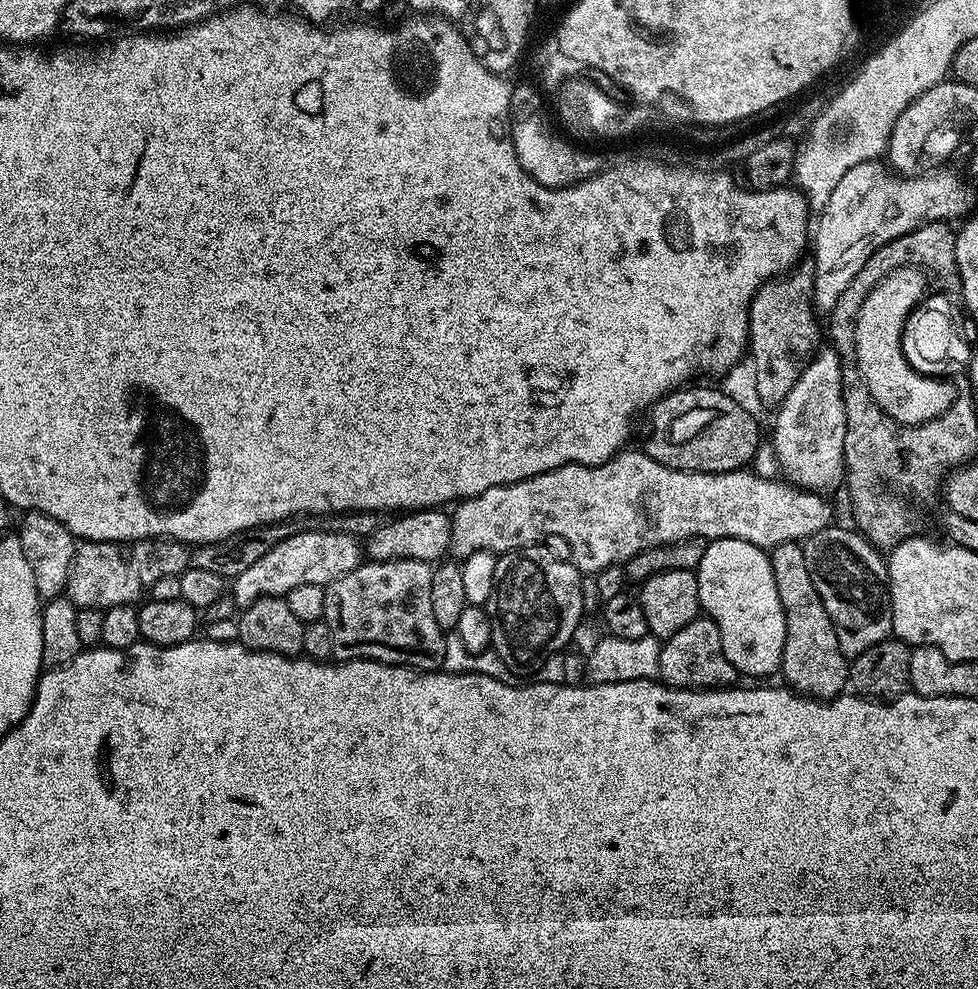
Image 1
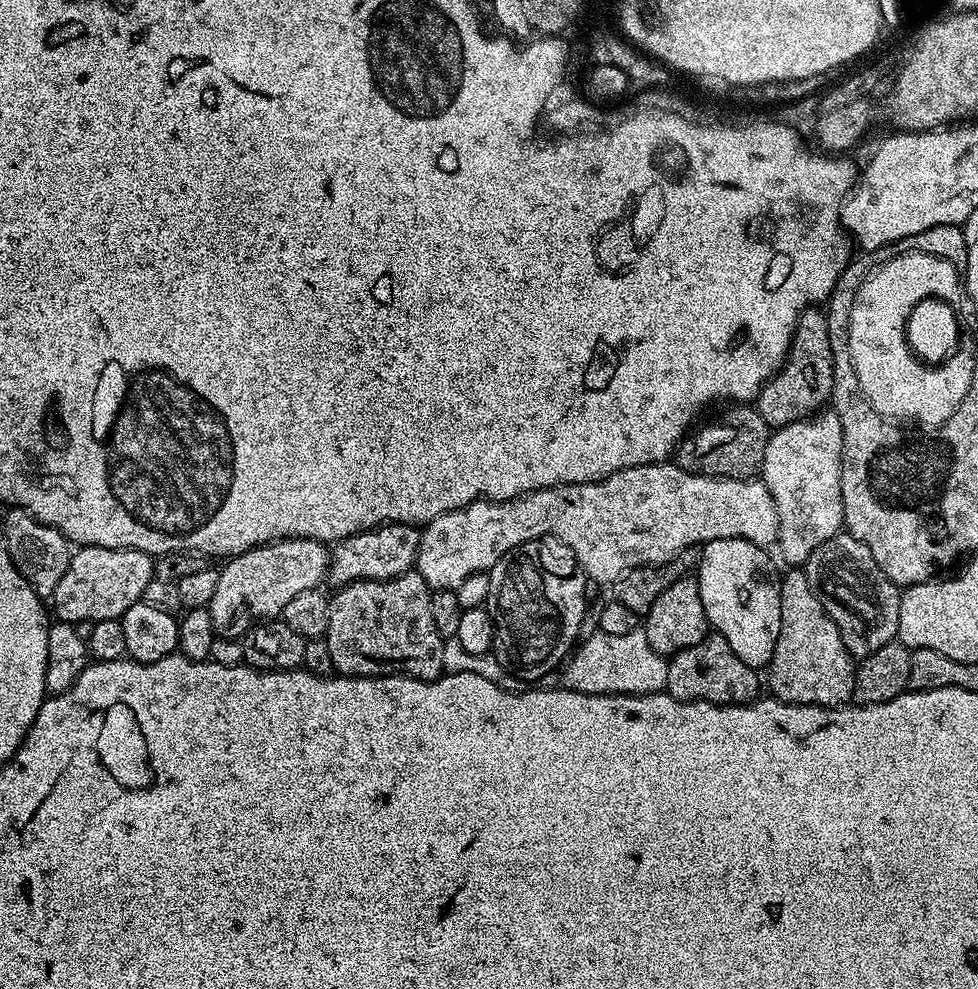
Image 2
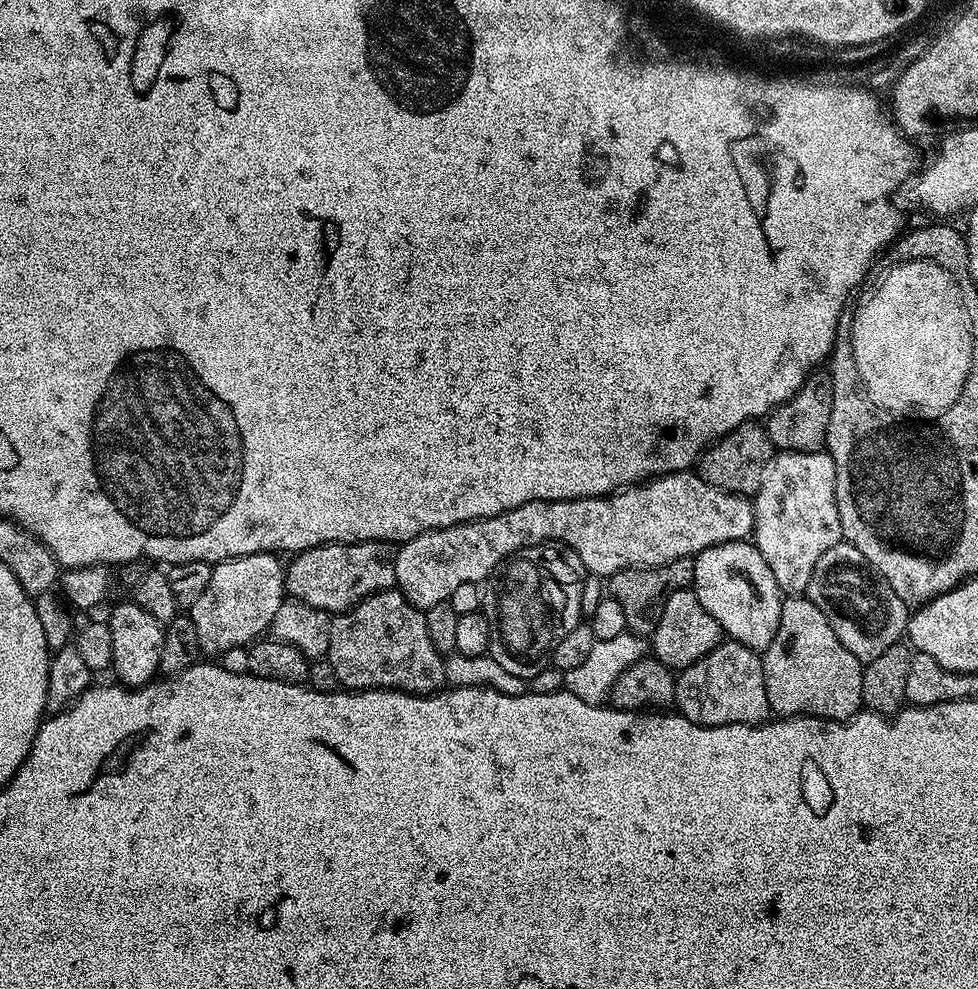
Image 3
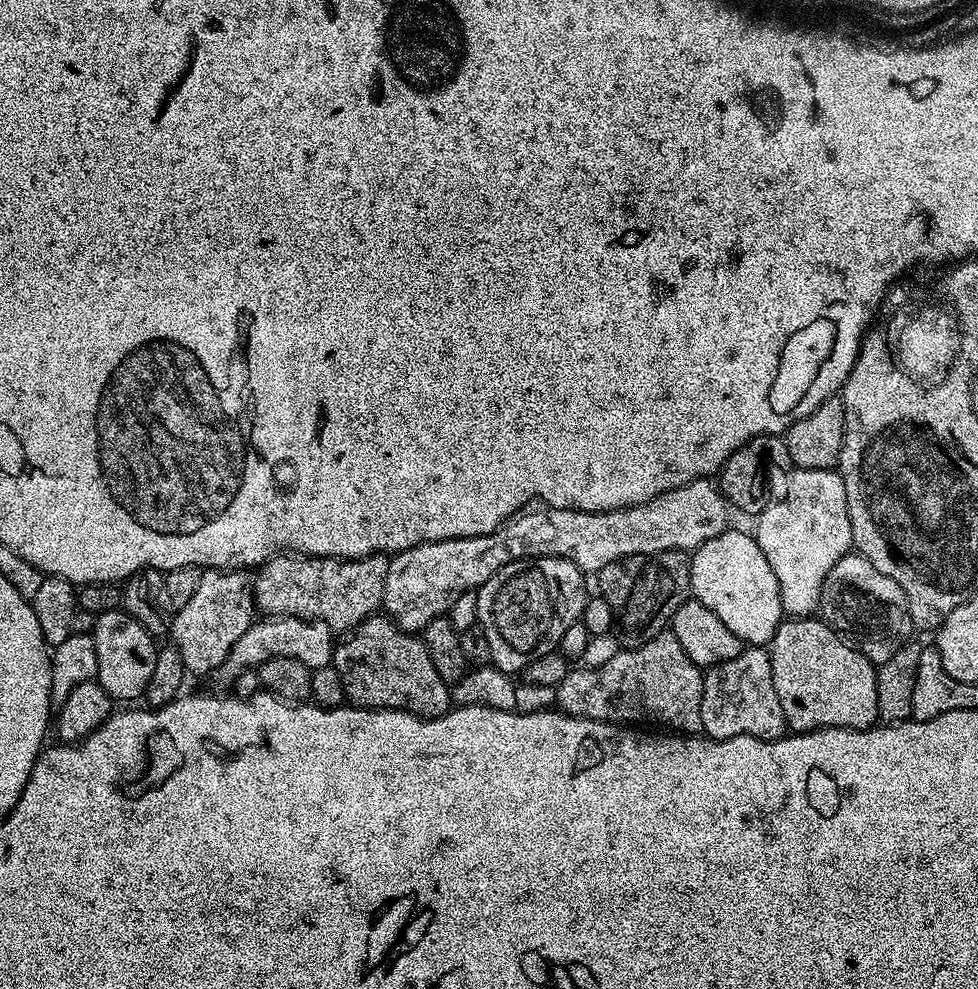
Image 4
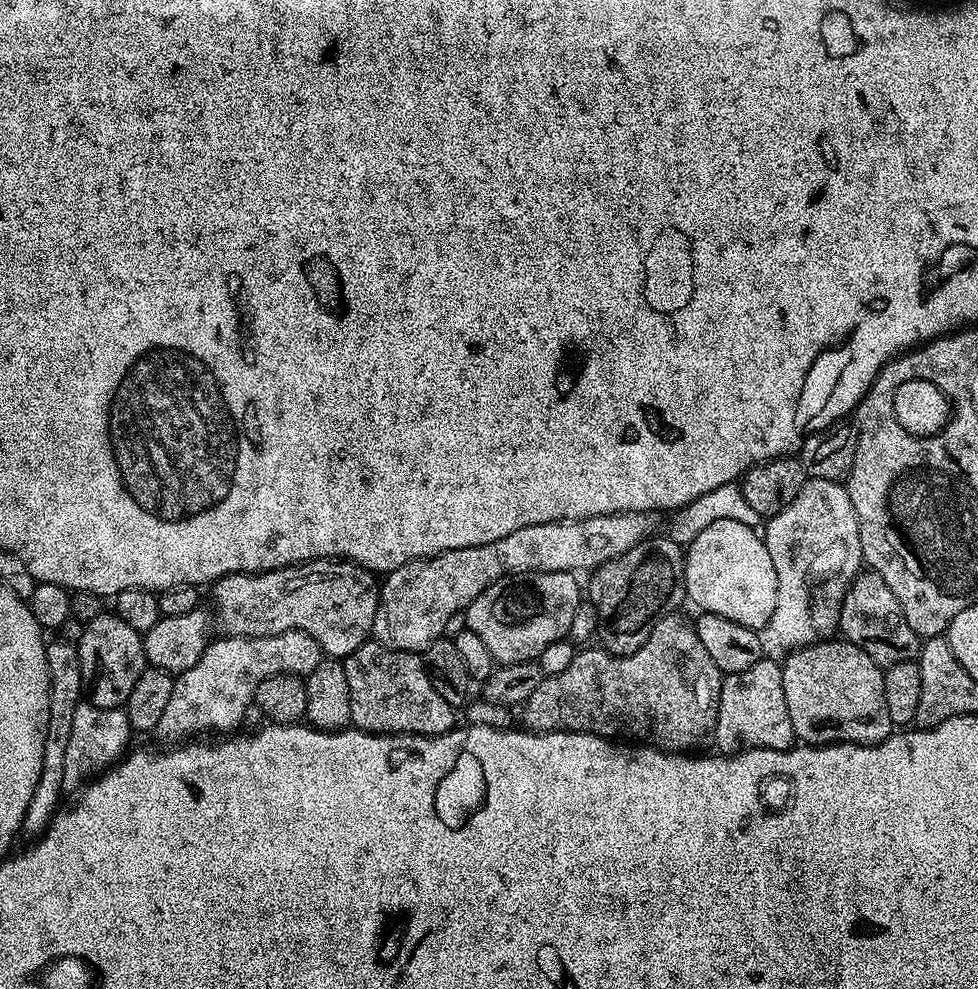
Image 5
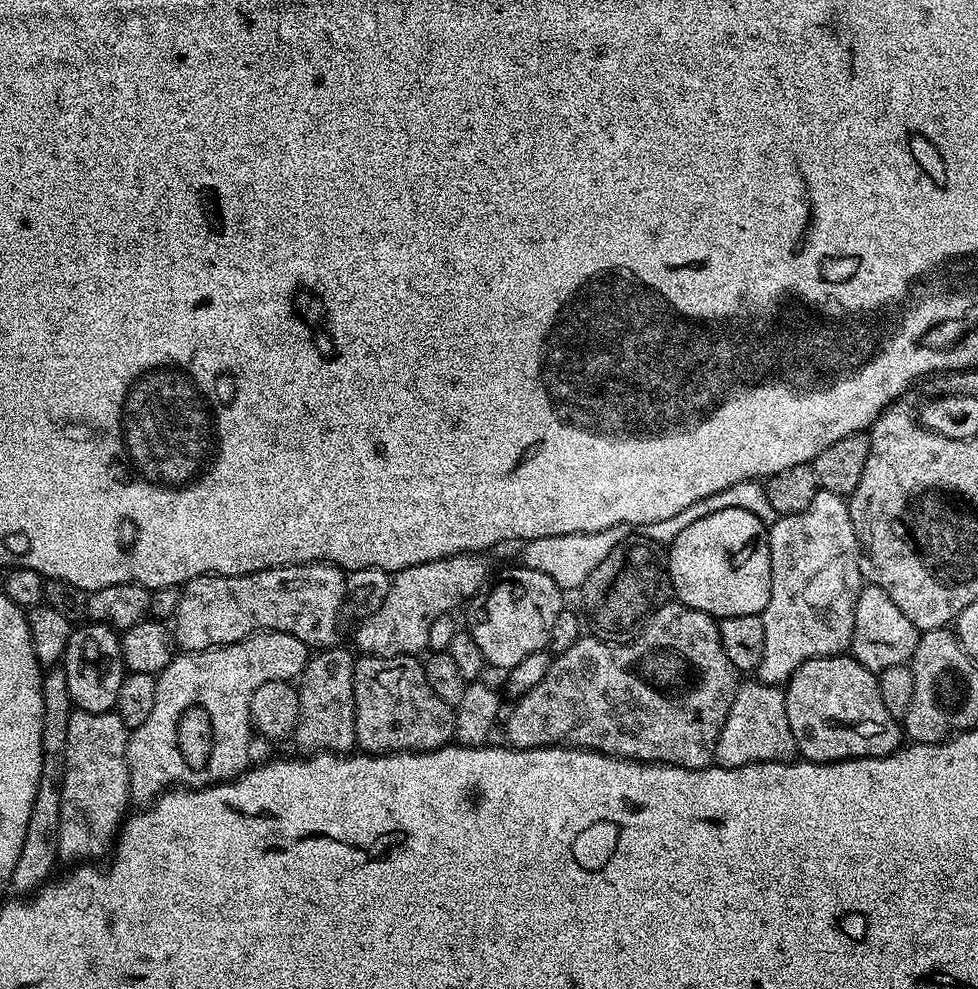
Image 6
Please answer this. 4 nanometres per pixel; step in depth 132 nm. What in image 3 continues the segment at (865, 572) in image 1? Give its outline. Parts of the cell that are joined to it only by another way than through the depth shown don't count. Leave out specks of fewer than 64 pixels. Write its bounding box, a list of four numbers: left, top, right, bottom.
[806,544,909,662]

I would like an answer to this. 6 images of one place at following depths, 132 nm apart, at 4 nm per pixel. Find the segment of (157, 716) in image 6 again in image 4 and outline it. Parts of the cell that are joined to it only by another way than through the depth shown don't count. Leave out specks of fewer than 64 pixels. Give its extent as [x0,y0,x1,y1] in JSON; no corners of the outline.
[223,616,336,678]

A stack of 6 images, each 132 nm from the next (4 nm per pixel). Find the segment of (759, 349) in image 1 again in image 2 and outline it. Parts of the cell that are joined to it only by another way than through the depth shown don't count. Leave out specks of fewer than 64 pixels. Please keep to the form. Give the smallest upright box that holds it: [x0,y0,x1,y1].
[755,306,834,430]

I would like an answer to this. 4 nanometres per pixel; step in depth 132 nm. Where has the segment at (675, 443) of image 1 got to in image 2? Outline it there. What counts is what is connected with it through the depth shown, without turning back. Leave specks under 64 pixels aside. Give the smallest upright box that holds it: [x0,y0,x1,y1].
[674,402,770,480]

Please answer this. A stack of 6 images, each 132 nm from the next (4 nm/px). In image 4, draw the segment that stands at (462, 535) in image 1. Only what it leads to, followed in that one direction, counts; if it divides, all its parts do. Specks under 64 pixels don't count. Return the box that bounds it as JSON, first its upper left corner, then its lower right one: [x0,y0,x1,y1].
[383,479,730,634]

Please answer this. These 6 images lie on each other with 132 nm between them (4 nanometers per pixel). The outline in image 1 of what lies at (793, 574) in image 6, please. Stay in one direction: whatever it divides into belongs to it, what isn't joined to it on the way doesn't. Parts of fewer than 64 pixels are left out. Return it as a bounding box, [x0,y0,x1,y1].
[770,346,846,494]

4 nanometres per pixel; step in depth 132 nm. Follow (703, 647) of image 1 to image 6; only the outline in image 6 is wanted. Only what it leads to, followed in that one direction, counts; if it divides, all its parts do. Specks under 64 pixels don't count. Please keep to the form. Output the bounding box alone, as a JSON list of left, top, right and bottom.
[715,683,797,768]

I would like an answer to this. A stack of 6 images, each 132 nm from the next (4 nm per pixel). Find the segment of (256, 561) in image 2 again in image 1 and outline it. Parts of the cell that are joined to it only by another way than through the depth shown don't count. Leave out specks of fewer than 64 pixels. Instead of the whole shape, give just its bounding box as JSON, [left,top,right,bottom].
[230,532,362,605]

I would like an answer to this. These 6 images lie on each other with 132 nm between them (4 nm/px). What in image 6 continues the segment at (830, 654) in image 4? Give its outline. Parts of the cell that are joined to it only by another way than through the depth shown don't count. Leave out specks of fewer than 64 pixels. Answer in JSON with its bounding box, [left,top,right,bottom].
[783,654,902,764]

